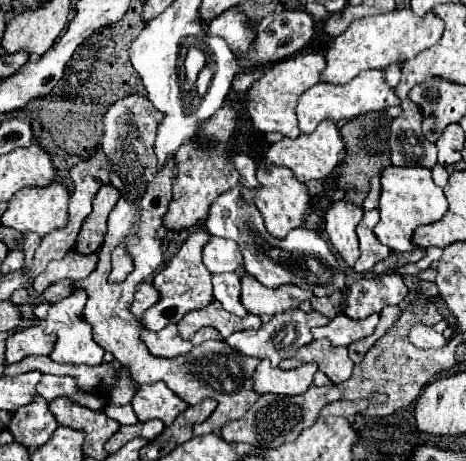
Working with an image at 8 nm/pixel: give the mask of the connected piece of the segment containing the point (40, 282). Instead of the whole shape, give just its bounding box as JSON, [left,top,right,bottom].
[33,250,97,292]

